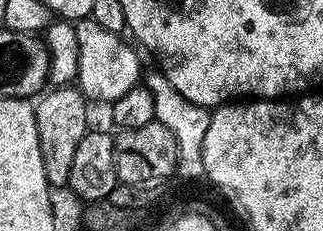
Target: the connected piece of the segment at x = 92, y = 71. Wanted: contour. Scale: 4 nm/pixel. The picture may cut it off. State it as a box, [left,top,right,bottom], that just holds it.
[75,17,143,104]

